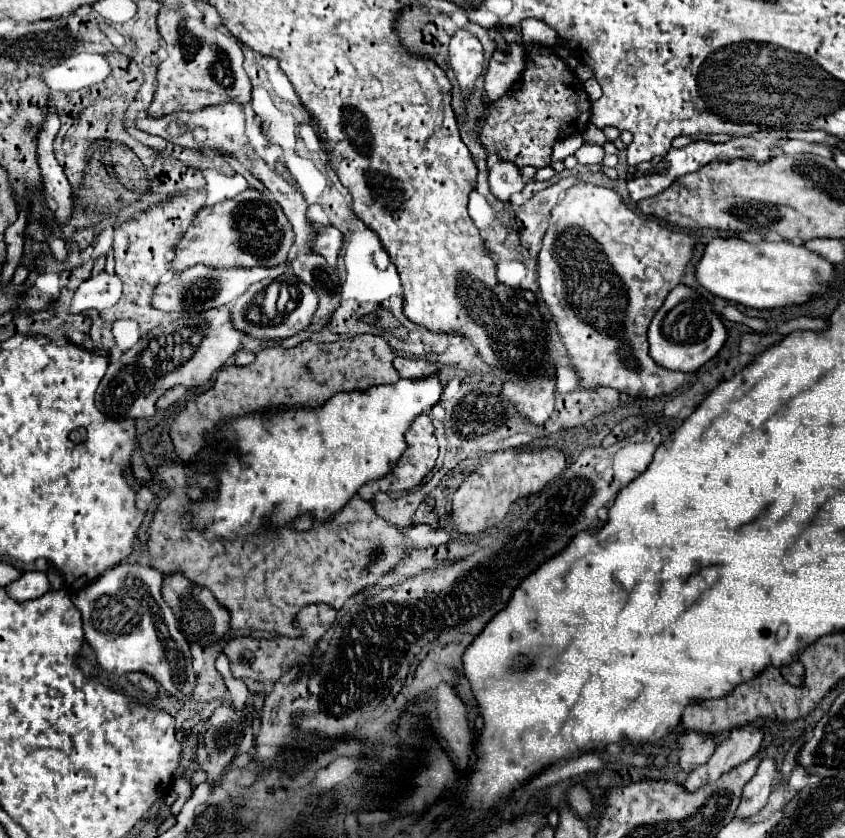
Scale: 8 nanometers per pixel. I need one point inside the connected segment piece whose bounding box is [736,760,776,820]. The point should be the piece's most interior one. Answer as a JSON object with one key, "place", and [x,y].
{"place":[756,792]}

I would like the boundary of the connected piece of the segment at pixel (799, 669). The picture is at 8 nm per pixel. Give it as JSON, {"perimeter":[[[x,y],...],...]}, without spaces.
{"perimeter":[[[790,666],[786,672],[784,672],[784,676],[786,676],[786,680],[790,680],[792,684],[796,684],[796,686],[800,686],[802,684],[802,680],[804,680],[804,666]]]}

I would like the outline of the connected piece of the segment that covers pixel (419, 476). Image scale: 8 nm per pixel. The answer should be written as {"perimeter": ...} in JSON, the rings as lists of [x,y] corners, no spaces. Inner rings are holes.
{"perimeter":[[[422,414],[406,432],[406,452],[398,466],[390,472],[390,492],[404,492],[416,488],[434,468],[438,458],[438,442],[428,414]]]}

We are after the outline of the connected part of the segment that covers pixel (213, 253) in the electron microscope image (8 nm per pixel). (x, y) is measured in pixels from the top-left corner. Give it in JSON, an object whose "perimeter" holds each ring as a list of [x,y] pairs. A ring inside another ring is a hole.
{"perimeter":[[[248,190],[232,200],[206,206],[192,220],[176,246],[172,272],[184,272],[190,266],[204,264],[208,268],[272,268],[288,260],[294,242],[292,226],[270,194]]]}

